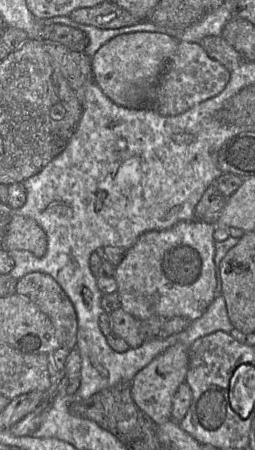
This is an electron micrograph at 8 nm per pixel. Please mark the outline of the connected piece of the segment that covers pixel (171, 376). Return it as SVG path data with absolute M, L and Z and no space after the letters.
M174 344L156 356L133 378L131 397L136 405L157 425L171 420L172 402L179 385L185 382L189 365L189 346Z

